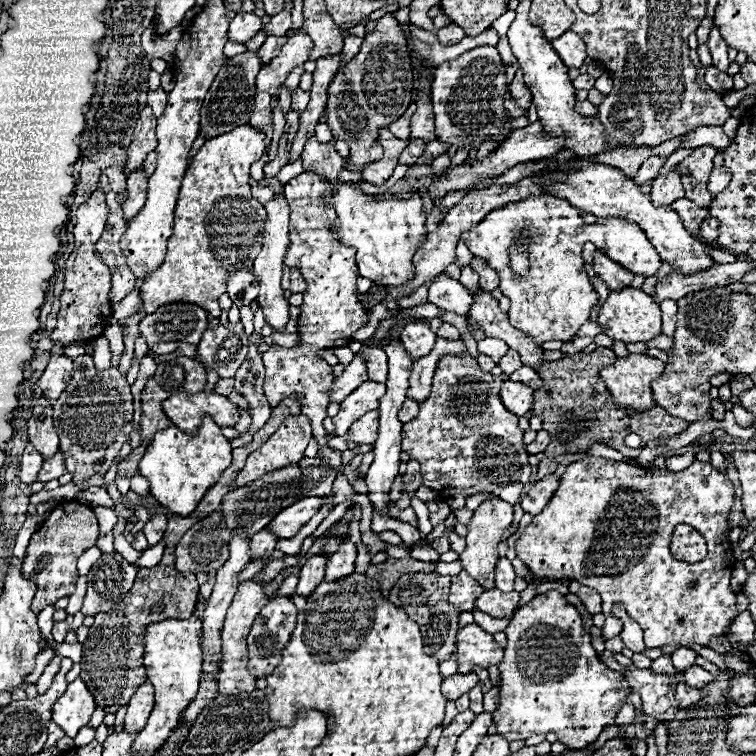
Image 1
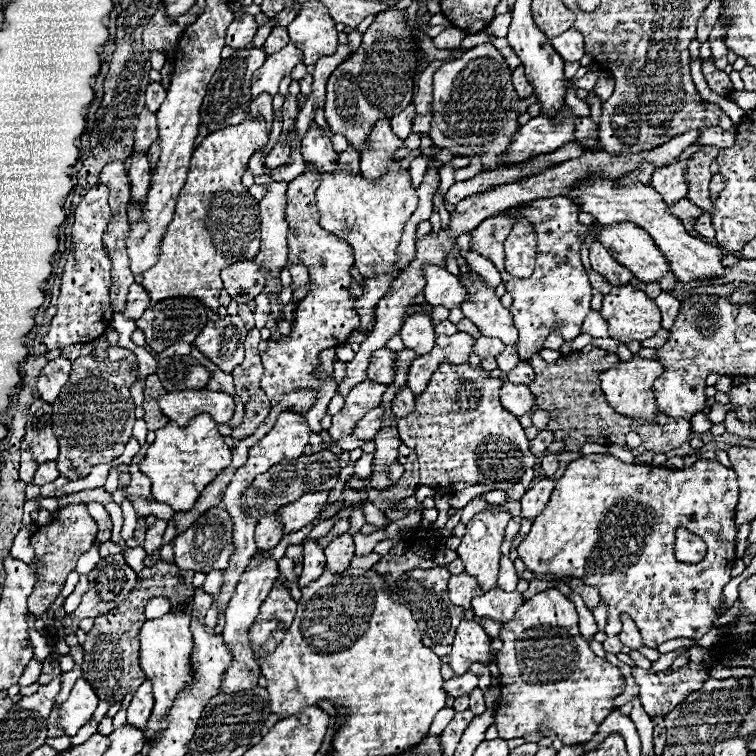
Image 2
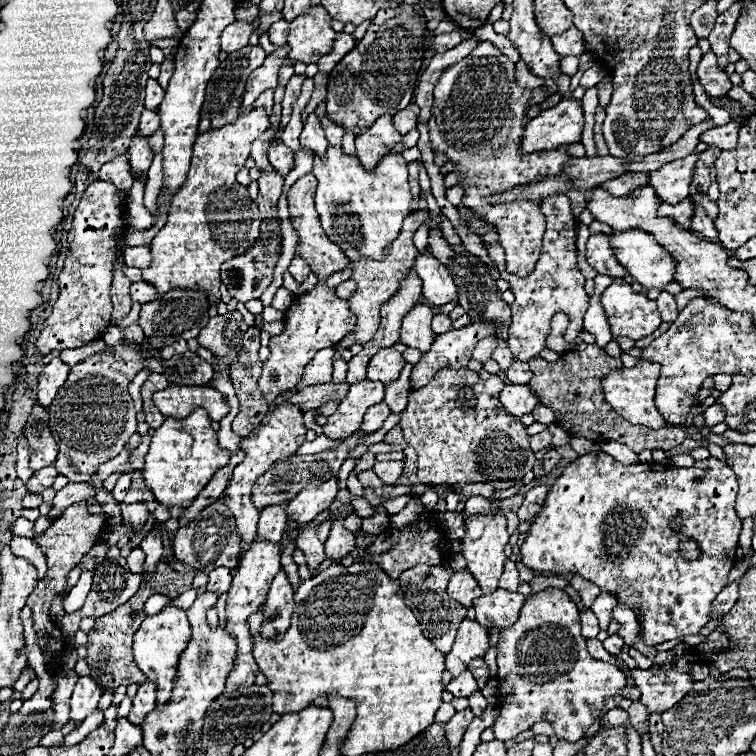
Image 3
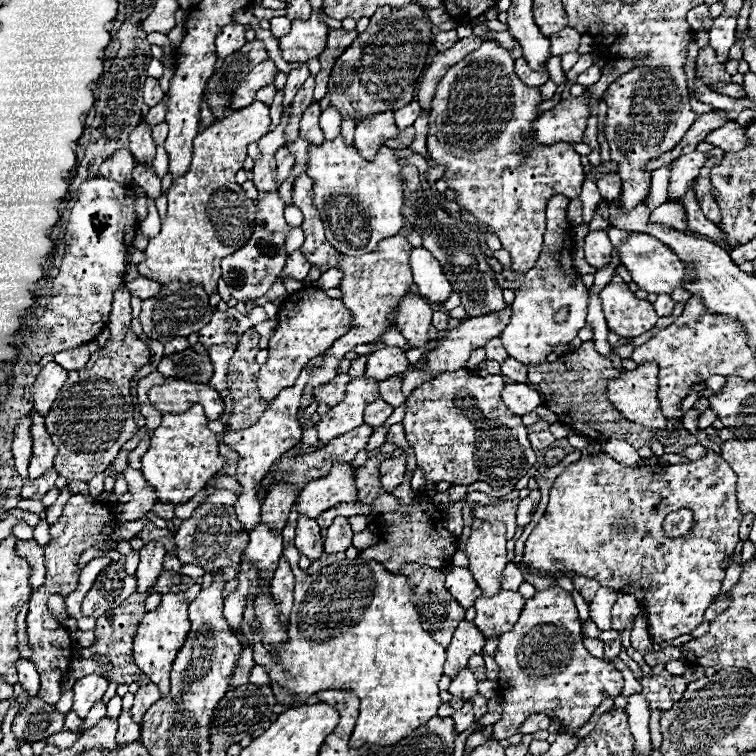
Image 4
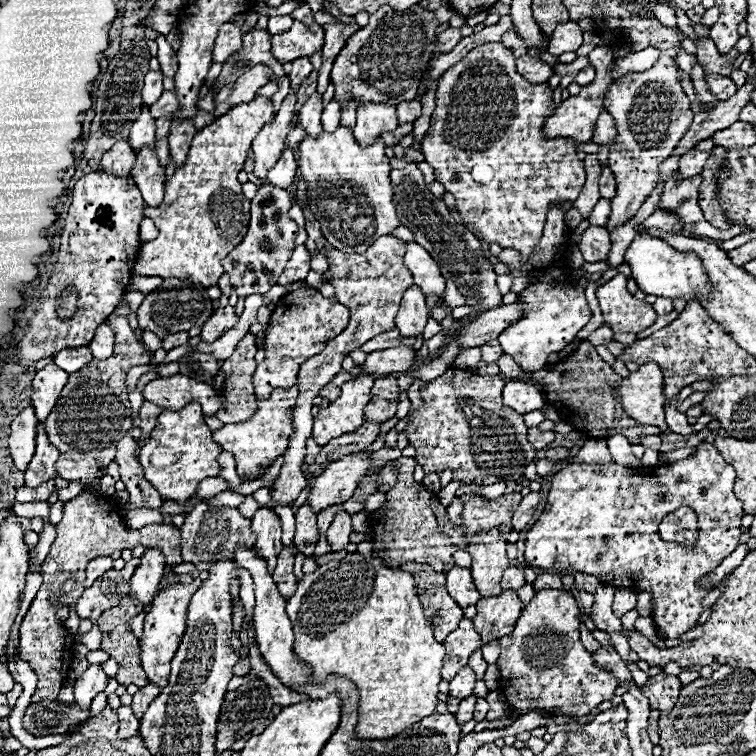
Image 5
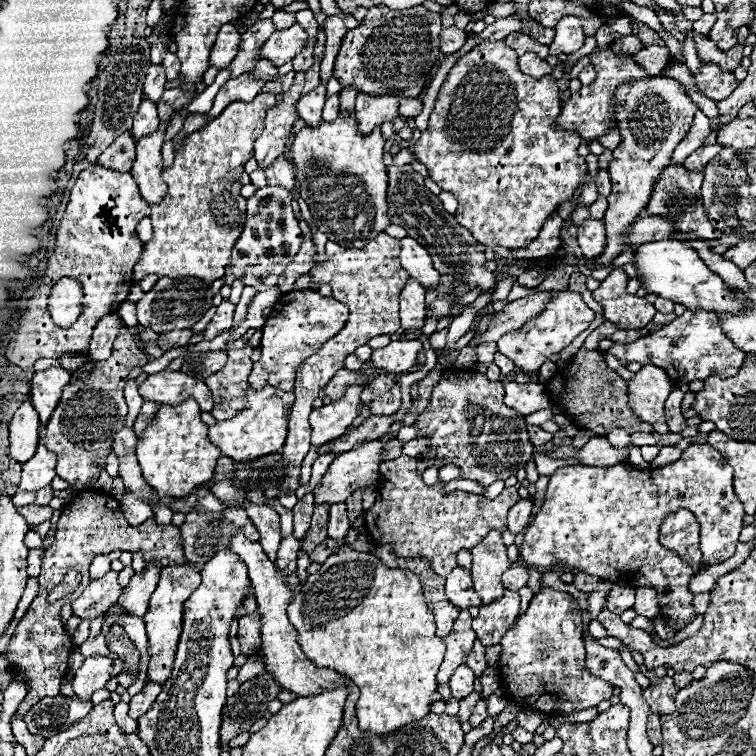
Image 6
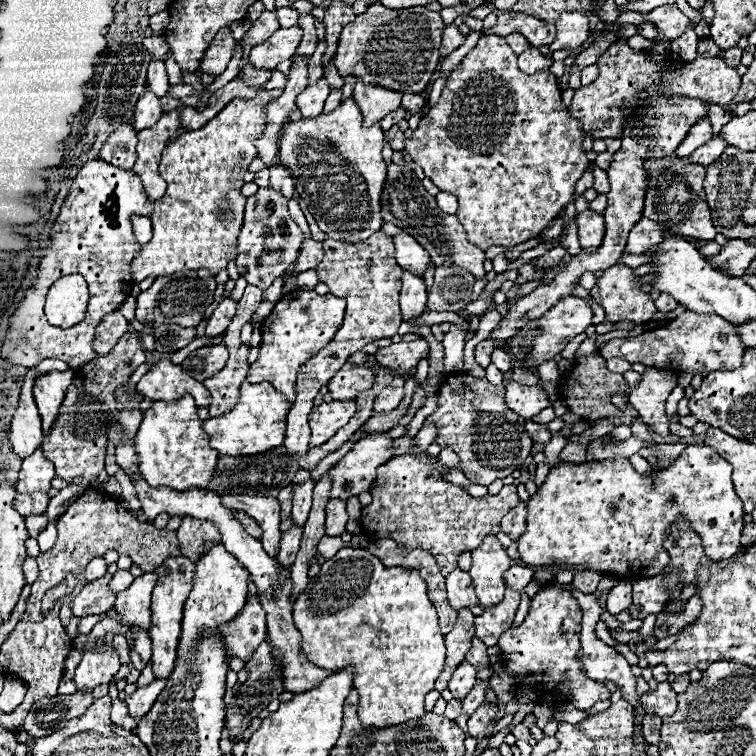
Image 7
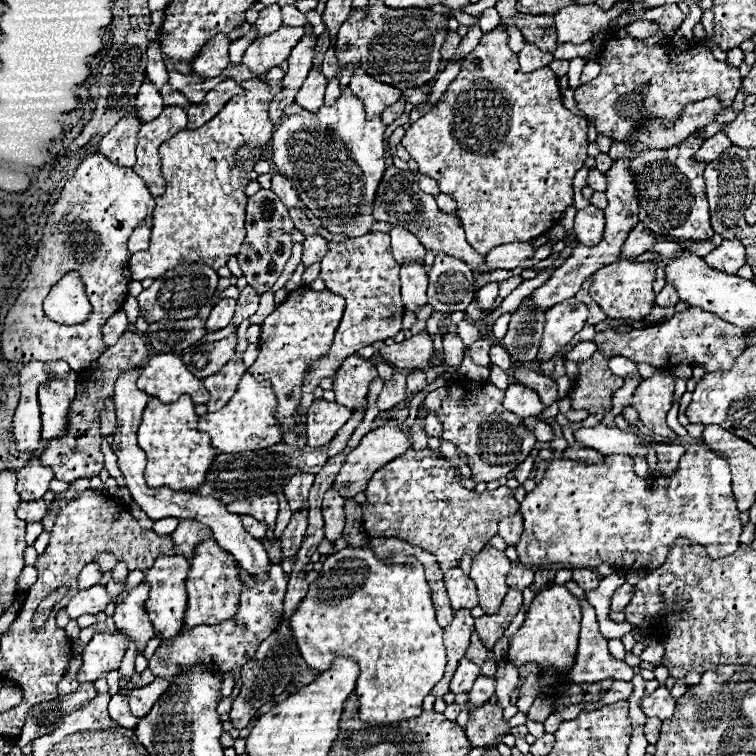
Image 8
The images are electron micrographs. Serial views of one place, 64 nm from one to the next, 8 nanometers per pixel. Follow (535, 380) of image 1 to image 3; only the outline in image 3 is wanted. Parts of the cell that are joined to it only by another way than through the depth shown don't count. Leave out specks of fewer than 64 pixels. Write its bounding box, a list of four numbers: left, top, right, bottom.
[504,360,532,384]

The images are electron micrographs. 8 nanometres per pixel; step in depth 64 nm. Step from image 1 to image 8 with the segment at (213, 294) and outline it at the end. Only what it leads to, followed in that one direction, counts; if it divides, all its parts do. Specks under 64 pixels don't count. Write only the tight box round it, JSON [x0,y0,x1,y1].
[130,80,282,280]

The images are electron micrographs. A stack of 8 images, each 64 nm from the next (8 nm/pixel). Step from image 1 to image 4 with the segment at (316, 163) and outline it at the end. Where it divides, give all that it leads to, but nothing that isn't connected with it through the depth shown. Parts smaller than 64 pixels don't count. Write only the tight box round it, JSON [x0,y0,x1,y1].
[300,102,324,144]

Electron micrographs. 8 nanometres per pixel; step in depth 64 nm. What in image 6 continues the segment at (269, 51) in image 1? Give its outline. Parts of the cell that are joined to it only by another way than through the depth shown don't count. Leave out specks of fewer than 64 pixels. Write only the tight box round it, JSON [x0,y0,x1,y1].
[272,10,296,30]

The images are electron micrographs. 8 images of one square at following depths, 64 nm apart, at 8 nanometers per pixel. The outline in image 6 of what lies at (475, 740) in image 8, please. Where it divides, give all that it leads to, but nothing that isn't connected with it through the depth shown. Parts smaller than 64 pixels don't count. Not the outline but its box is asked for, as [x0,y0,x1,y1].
[470,700,488,728]

